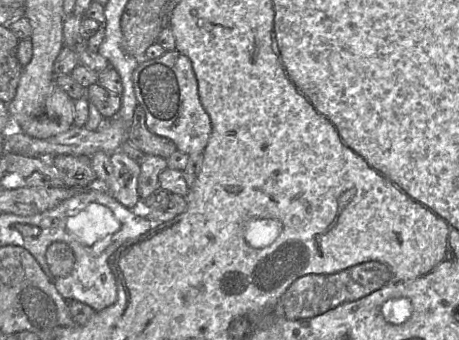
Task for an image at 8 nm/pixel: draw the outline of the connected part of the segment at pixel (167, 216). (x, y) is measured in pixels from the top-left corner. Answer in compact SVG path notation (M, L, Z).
M162 188L137 203L138 215L153 224L168 222L182 214L187 207L187 199Z

